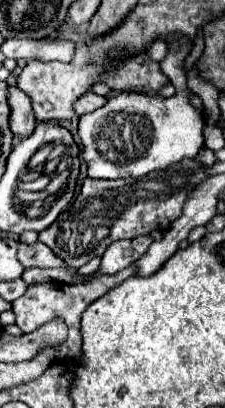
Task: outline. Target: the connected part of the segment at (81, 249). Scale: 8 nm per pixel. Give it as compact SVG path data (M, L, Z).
M184 158L160 172L150 172L144 178L94 180L86 178L80 194L70 206L60 212L54 224L40 232L38 240L46 244L68 266L80 268L88 260L102 256L104 250L122 238L148 236L154 230L166 232L170 224L182 216L182 206L188 196L208 178L208 168L192 158Z

